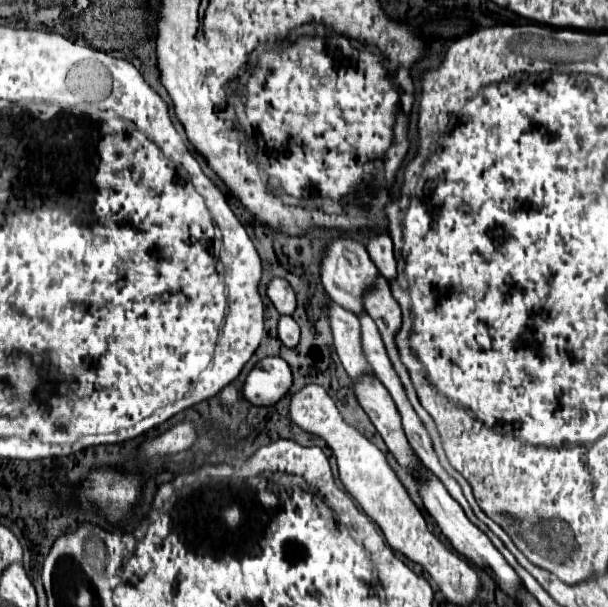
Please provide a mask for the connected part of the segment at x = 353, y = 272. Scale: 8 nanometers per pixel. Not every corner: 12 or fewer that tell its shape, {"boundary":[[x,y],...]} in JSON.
{"boundary":[[336,239],[322,261],[330,299],[364,313],[378,269],[354,239]]}

